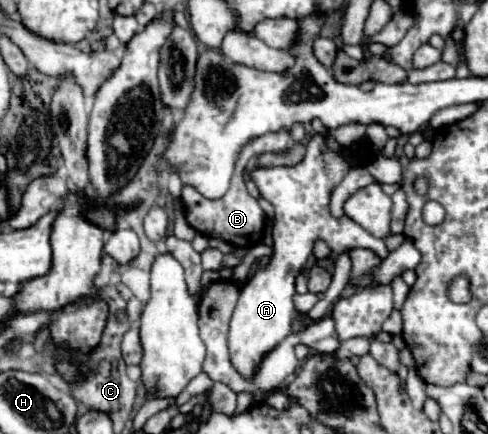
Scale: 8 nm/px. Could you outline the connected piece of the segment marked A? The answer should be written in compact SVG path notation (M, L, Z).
M315 134L307 142L307 152L303 160L295 166L275 166L275 168L255 168L251 170L251 180L257 184L259 194L273 204L273 254L269 266L257 270L251 280L241 288L239 302L229 324L229 354L233 366L243 374L251 376L259 366L261 358L273 350L289 332L295 316L295 280L305 270L313 246L317 240L327 242L333 254L351 248L369 248L385 258L389 252L381 238L373 238L363 226L353 222L349 216L335 218L329 212L329 202L333 190L347 176L347 172L361 164L361 158L351 152L335 152L327 142Z

